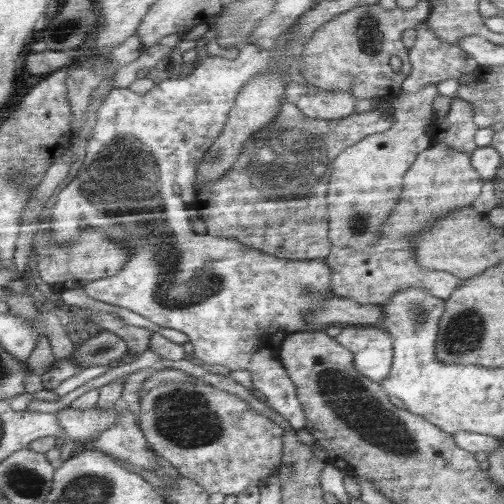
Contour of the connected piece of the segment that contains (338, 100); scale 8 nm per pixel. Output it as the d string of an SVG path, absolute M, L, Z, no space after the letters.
M340 90L309 92L297 102L298 109L308 117L322 120L341 119L355 112L356 96Z

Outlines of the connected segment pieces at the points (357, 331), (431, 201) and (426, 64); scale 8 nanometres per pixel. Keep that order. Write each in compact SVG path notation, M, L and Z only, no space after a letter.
M348 325L334 338L354 354L354 366L374 382L381 383L393 366L394 338L380 326Z
M434 144L422 150L404 177L404 192L387 219L388 224L382 223L382 233L376 243L364 251L334 248L323 259L332 267L333 294L340 298L352 298L358 304L379 306L400 290L410 287L420 288L438 297L450 297L465 282L442 270L421 268L414 253L414 240L419 235L425 235L424 226L430 228L436 219L472 206L480 198L484 183L473 170L471 154L457 152L447 144Z
M424 21L416 27L416 42L409 49L409 61L412 63L412 72L405 78L402 84L402 96L410 96L414 92L422 90L428 84L438 84L450 78L460 78L464 74L470 74L478 68L479 64L464 52L457 44L448 43L440 37L436 37L436 31Z

